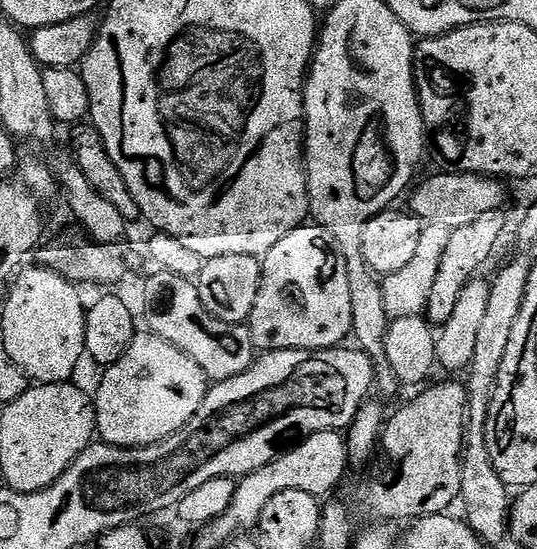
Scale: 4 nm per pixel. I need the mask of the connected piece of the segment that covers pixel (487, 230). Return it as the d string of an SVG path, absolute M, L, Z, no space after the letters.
M501 211L484 214L476 218L476 222L468 222L468 226L450 229L448 246L444 250L444 258L440 258L440 270L436 273L436 282L432 285L432 295L428 297L428 306L424 313L431 325L441 326L452 318L456 311L456 302L460 302L460 290L468 286L468 282L479 275L478 272L490 260L502 231L506 228L506 220Z

